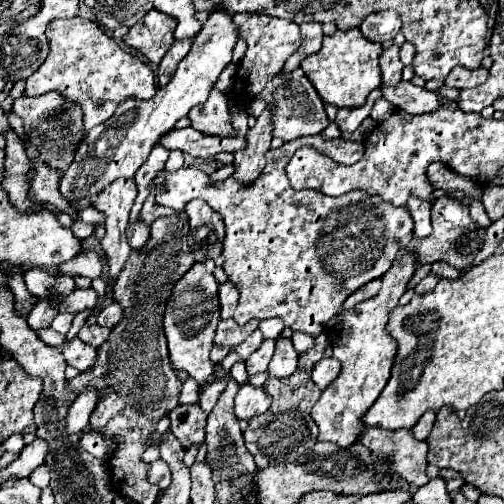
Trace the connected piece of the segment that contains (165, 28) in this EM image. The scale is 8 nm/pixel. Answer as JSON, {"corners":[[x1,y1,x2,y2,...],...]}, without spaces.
{"corners":[[150,10,142,20,138,20,130,32,124,36,124,42,134,50,142,52,152,64,160,64,164,54,174,44,176,20,164,12]]}

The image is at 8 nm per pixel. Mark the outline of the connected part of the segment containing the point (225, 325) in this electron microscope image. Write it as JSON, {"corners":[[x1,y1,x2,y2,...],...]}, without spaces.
{"corners":[[233,318,220,320,216,329,214,343,234,348,238,342,248,338,256,328,258,328,256,320,252,320,252,322,244,324,244,326,239,326]]}

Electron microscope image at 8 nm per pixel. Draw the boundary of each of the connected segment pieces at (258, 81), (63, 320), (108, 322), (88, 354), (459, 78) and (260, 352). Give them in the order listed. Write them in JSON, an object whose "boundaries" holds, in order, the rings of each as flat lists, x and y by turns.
{"boundaries":[[[236,14,234,22,240,26,240,36,248,42,248,50,238,64,232,98,246,104,264,90,264,86,282,70,284,62,300,48,300,30,292,20,272,18,266,14]],[[58,314,50,328,60,332,60,334,66,334,70,330,70,326,72,326,72,318,74,318,74,314]],[[120,304,106,306,106,308,98,314,98,326,114,328,114,326,122,320,122,314,124,314,124,308,120,308]],[[78,338,72,340,72,342,68,342,68,344,62,344,62,354,64,354,64,360,70,366,78,368,80,372,90,370,94,366,94,362,96,362,96,348,84,344]],[[456,66,448,78,446,78,446,86,452,86,452,88,458,88,458,90,464,90,464,88,474,88,482,82,486,82,488,78,488,70,486,68,478,68,478,70,468,70,464,66]],[[264,340,264,344,246,360,246,368,248,368,248,374,258,374,258,372,264,372,272,360,272,354,274,354,274,340]]]}

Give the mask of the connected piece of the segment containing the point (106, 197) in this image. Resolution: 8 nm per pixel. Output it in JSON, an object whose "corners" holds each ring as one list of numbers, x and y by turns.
{"corners":[[114,180,104,188,100,194,92,196,90,204,100,210,106,216,106,234,100,240,102,250,108,260,108,276,116,280,124,268,124,260,130,256,130,244,126,238,126,226,128,226,128,214,132,210,132,204,136,200,136,182,126,180]]}

